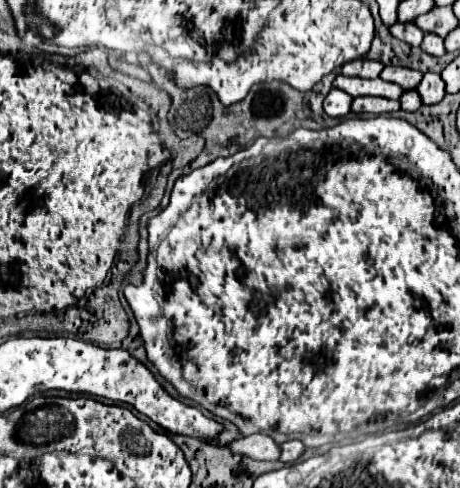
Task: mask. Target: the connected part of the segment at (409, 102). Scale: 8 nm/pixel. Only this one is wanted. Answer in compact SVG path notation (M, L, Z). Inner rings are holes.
M415 89L403 91L399 101L401 101L401 109L403 111L417 111L421 107L421 97L419 97L419 93Z

